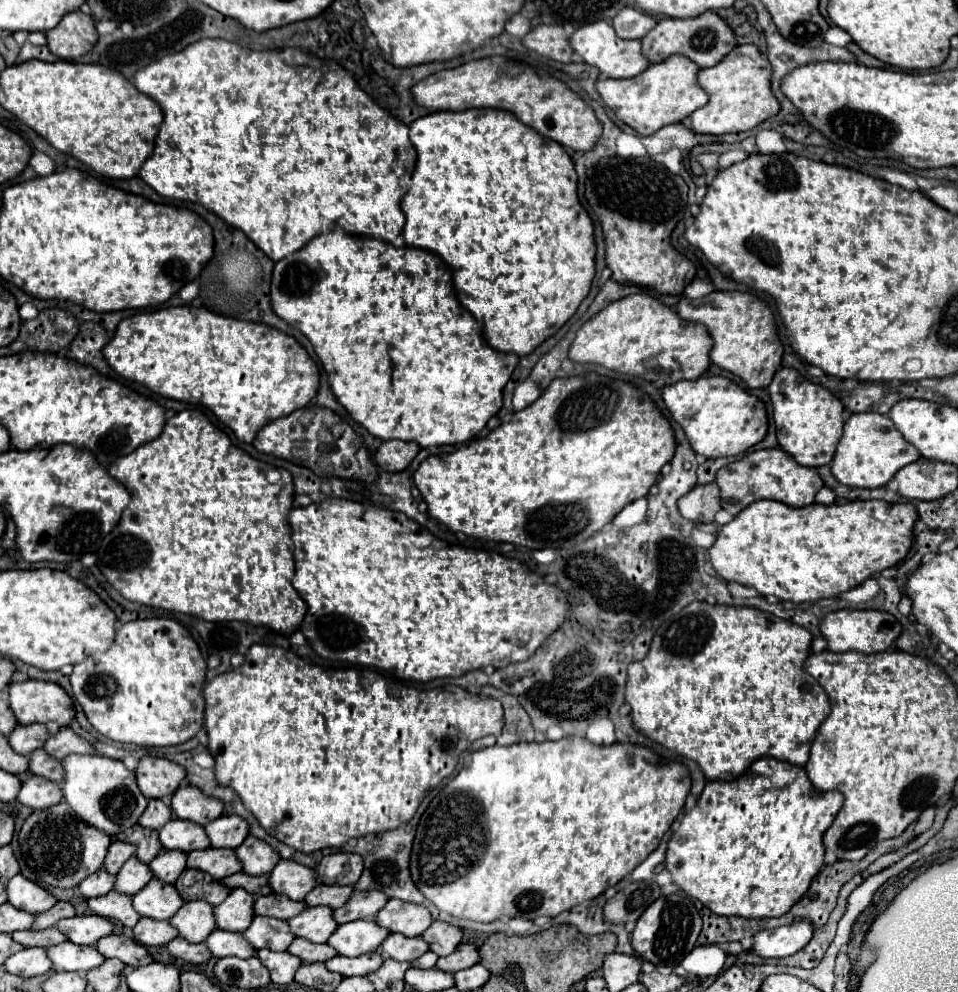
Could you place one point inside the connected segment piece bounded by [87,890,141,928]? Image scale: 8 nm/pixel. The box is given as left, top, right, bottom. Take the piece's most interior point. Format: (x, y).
(115, 906)

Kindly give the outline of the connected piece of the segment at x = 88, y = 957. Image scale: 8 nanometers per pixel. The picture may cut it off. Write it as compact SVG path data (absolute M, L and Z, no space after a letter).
M73 942L47 948L47 956L53 962L55 972L87 972L105 962L95 946L77 946Z

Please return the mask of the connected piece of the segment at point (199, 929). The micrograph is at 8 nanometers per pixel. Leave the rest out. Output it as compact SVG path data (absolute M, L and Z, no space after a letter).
M185 902L179 912L169 920L173 928L179 930L179 936L185 938L191 944L203 942L213 930L215 930L215 918L213 918L213 908L203 902Z

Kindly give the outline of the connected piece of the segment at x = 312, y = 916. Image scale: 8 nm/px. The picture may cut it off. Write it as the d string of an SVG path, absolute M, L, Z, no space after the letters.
M327 906L307 908L295 918L287 920L287 924L295 936L305 938L309 942L327 942L327 938L337 928L337 922L331 916L331 908Z

